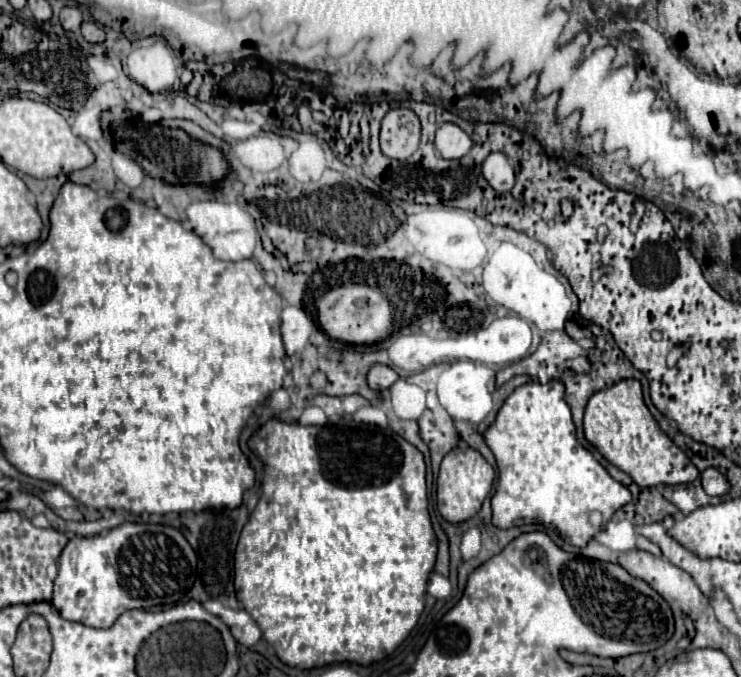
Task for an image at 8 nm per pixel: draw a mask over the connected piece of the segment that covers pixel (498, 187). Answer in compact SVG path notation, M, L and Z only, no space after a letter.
M492 152L484 160L482 174L496 192L508 192L514 186L514 170L502 152Z

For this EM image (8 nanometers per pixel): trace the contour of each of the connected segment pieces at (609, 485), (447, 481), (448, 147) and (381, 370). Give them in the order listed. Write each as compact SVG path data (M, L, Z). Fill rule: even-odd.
M550 380L548 384L530 382L516 388L500 408L496 422L486 430L486 444L494 452L500 470L498 488L492 496L492 524L498 528L506 530L522 524L542 524L544 528L554 530L564 542L582 548L598 532L588 520L592 510L602 510L604 516L614 516L616 510L632 500L628 488L614 480L590 450L578 442L572 414L564 398L564 384L560 384L560 380Z
M454 448L444 456L438 474L438 512L448 522L466 522L476 516L484 498L490 494L494 484L494 468L474 448Z
M442 124L436 132L434 146L436 146L436 150L440 152L442 158L460 160L472 148L472 140L456 124Z
M374 364L368 372L368 386L372 390L386 390L390 388L400 376L396 374L394 368L386 366L386 364Z

